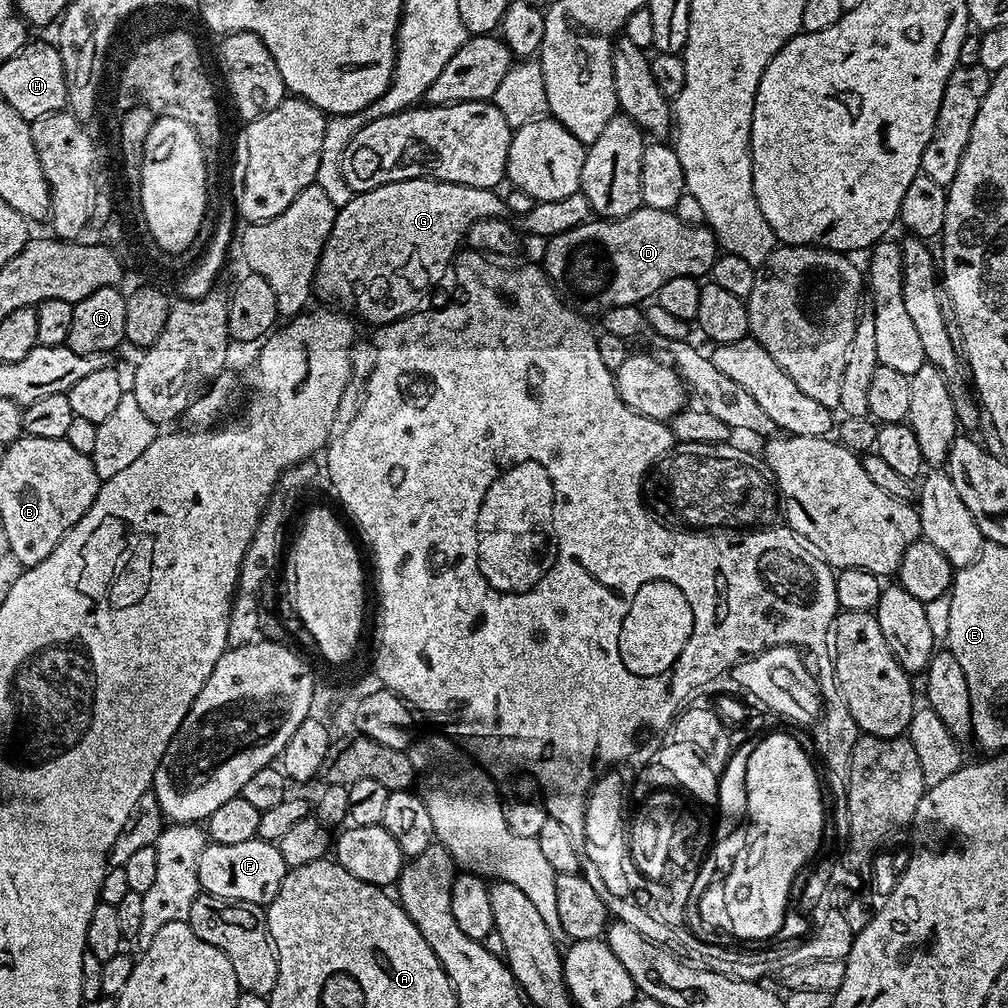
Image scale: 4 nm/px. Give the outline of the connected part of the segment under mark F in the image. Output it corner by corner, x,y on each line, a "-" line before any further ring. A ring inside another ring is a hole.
259,838
250,842
237,842
235,846
208,842
197,864
197,874
203,891
218,898
261,906
272,903
289,871
288,863
282,858
279,847
275,843

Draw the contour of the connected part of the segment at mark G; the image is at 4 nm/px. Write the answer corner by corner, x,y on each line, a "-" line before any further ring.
427,178
394,182
353,195
346,206
338,209
334,226
324,243
316,267
315,291
333,300
328,301
333,305
369,320
372,326
392,324
404,316
411,316
423,305
420,303
424,295
443,278
456,247
465,239
469,224
486,218
484,212
500,212
503,198
499,191
490,188
475,188

